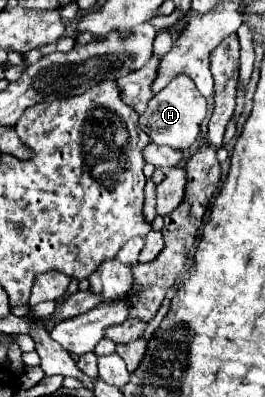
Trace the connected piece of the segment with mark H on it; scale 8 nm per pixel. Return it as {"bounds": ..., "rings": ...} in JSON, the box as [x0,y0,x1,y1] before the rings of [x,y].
{"bounds":[140,75,206,151],"rings":[[[178,75],[172,79],[146,107],[146,111],[140,115],[140,127],[150,137],[152,143],[168,145],[178,151],[186,151],[192,147],[200,135],[200,125],[206,117],[206,99],[200,95],[196,85],[190,77]]]}

